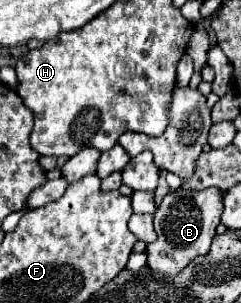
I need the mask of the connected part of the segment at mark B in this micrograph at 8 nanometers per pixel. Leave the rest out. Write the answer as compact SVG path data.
M175 190L169 192L155 212L157 240L147 244L147 268L161 274L179 274L191 260L209 252L219 216L223 210L223 194L217 190Z

